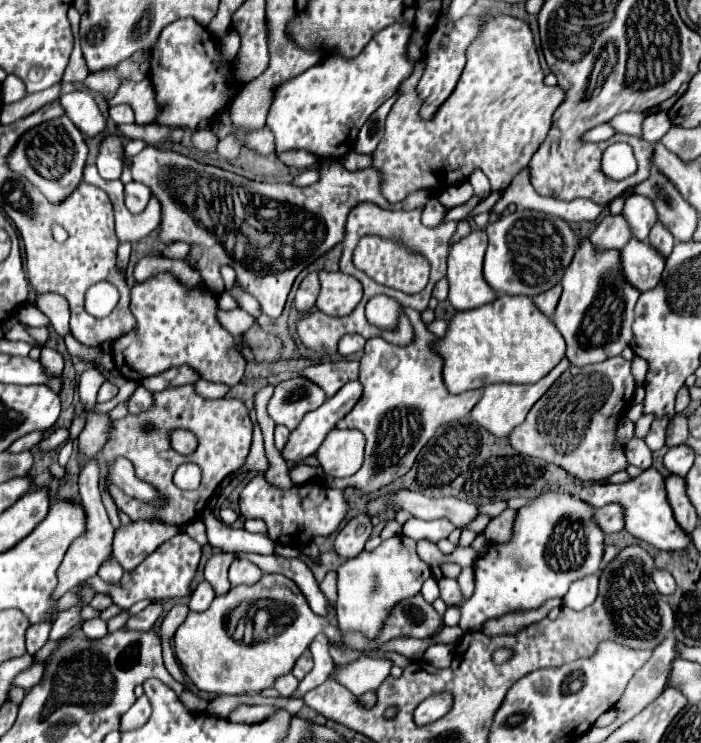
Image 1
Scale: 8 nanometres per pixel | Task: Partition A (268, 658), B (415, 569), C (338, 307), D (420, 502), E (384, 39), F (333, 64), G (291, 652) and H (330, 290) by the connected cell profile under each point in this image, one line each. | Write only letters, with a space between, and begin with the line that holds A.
A G
B
C H
D
E F

